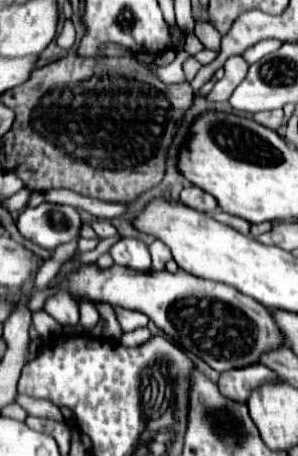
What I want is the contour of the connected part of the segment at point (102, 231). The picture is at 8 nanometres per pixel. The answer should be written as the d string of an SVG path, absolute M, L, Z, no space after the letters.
M93 220L93 222L91 222L91 228L95 230L95 234L97 234L99 238L111 238L111 236L117 234L115 226L113 226L109 220Z

